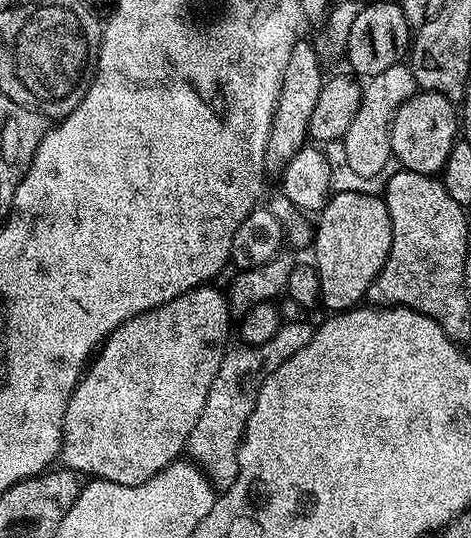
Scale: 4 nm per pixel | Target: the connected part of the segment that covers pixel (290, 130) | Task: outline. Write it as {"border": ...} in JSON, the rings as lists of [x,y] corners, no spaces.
{"border":[[[304,41],[294,43],[291,57],[287,57],[287,69],[283,69],[283,85],[275,105],[275,117],[271,121],[271,133],[265,149],[266,172],[281,172],[287,161],[291,161],[291,157],[306,146],[310,138],[308,126],[311,124],[311,113],[314,112],[322,82],[321,61],[312,45]]]}

